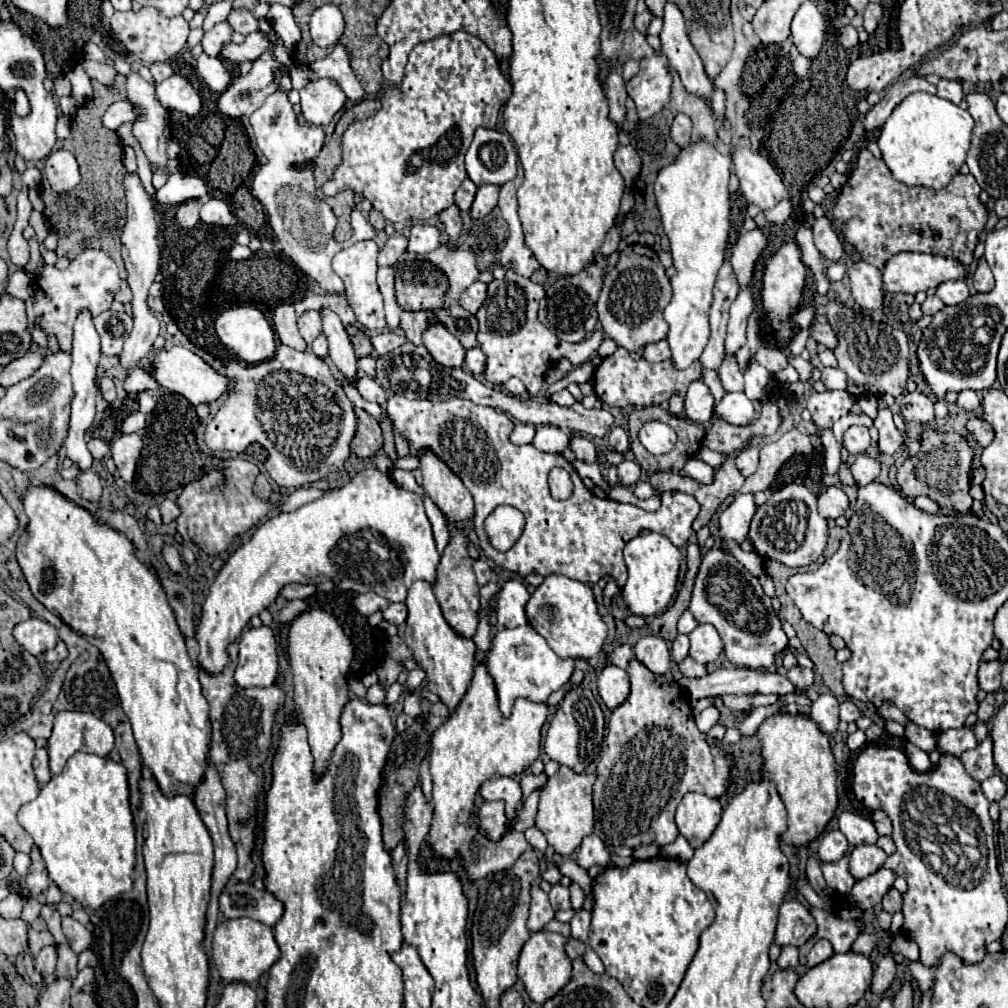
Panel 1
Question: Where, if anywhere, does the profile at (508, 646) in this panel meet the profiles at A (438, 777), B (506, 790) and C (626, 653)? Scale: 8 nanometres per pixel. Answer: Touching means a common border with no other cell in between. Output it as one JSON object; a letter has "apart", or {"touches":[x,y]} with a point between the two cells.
{"A":{"touches":[497,697]},"B":"apart","C":"apart"}

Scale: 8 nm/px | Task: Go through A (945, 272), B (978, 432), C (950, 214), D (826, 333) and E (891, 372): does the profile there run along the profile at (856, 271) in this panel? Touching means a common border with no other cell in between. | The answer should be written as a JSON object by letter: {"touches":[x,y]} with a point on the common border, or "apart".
{"A":{"touches":[881,280]},"B":"apart","C":{"touches":[869,262]},"D":"apart","E":{"touches":[861,310]}}

